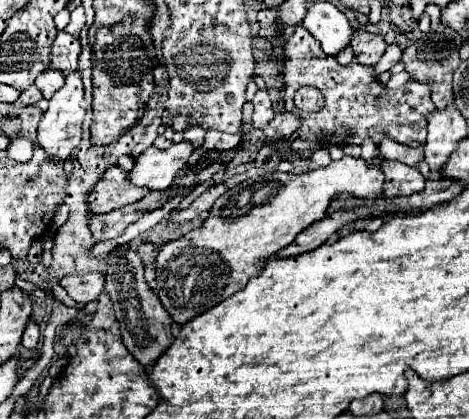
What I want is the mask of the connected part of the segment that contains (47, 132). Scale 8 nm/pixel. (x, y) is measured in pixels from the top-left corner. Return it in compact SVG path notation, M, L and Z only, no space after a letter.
M71 72L65 78L65 86L61 90L57 90L53 94L53 98L49 100L49 110L41 116L41 122L39 122L37 142L49 154L49 158L53 162L69 160L73 150L79 146L83 116L85 116L85 108L83 108L83 82L81 82L79 72Z

